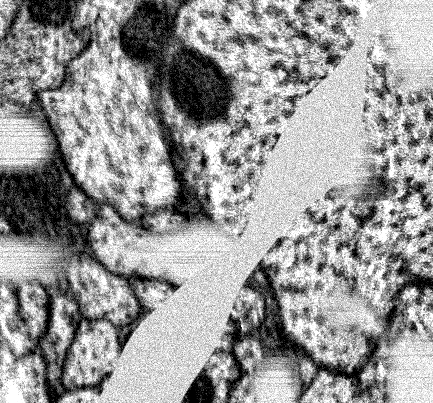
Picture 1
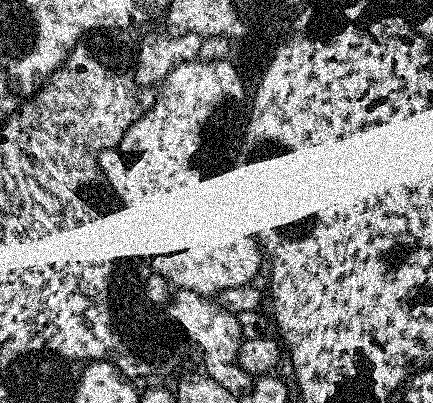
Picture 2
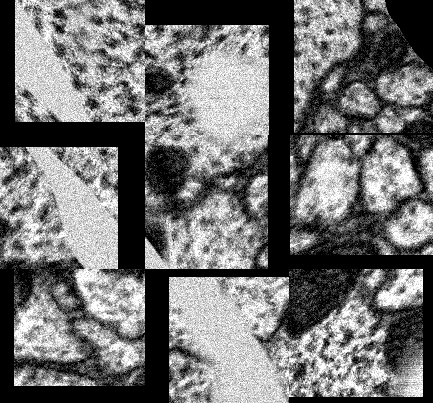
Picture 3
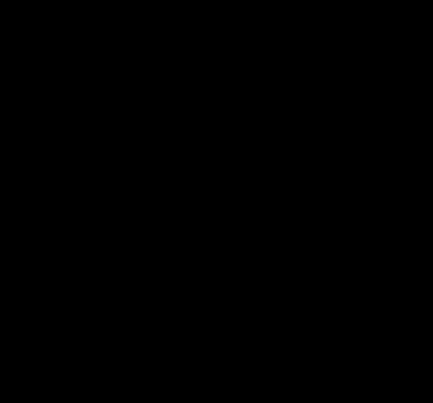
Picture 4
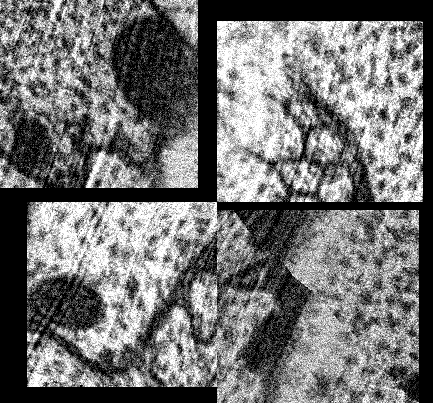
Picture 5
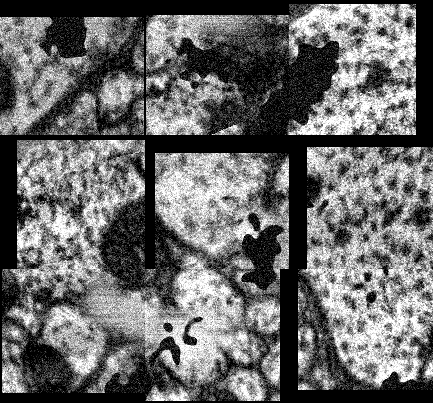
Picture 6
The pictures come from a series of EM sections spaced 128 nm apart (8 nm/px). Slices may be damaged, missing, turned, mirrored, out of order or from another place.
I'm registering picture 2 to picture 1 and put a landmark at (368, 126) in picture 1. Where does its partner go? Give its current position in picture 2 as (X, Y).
(393, 192)

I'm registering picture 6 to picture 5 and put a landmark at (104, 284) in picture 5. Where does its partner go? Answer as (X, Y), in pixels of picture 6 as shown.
(20, 64)

